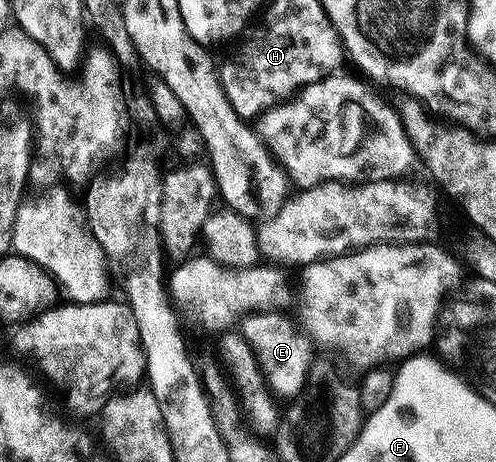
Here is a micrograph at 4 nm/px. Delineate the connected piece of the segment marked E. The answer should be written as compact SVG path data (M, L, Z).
M269 311L254 313L243 318L240 324L240 333L250 343L256 352L259 368L264 376L264 382L275 397L290 400L304 389L308 370L314 361L313 343L304 332L286 317L285 313Z

